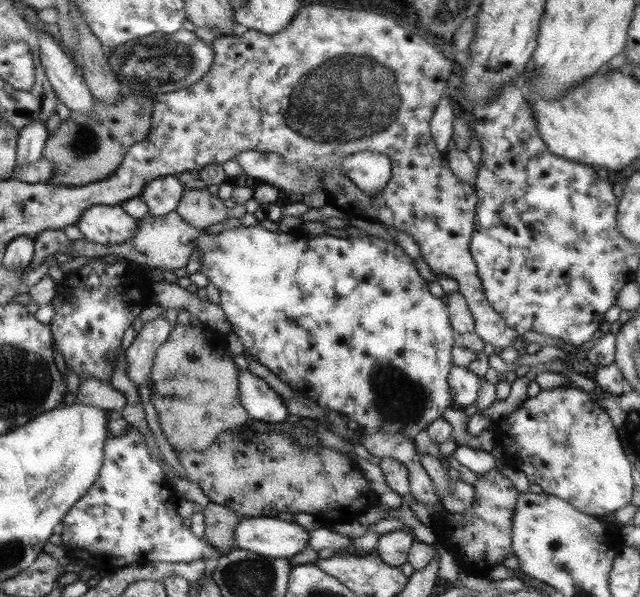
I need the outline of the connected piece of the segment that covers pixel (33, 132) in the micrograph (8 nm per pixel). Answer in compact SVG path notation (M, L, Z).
M40 119L30 121L26 127L20 131L17 142L17 160L16 165L26 165L34 163L42 158L49 134L46 128L46 122Z

